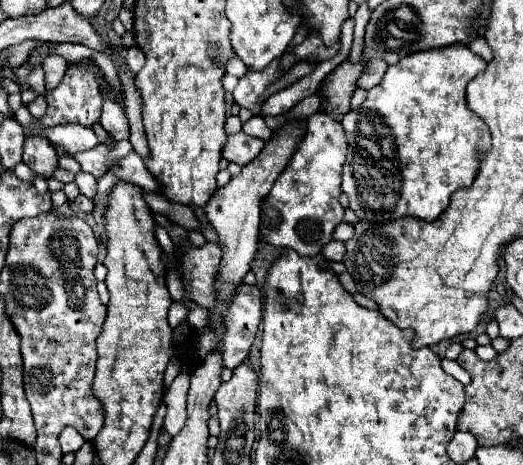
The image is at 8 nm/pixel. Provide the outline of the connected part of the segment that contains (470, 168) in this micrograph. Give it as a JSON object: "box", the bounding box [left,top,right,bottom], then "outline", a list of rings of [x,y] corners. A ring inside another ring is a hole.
{"box":[341,45,491,223],"outline":[[[449,45],[411,53],[397,65],[391,65],[383,81],[373,87],[355,111],[343,115],[347,135],[347,161],[343,165],[341,191],[349,195],[349,207],[363,221],[385,223],[403,215],[413,215],[425,221],[437,219],[449,205],[455,191],[467,189],[479,171],[483,155],[491,149],[487,125],[467,107],[465,87],[487,61],[473,53],[467,45]]]}

